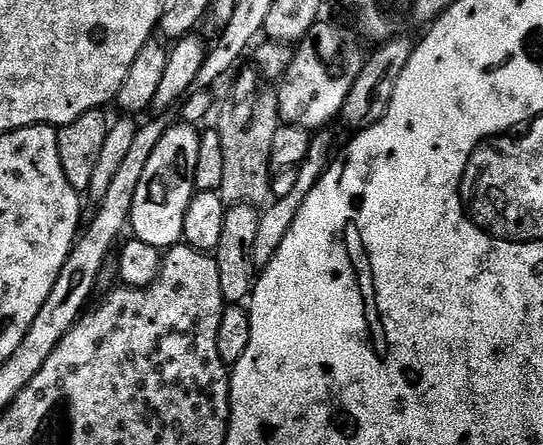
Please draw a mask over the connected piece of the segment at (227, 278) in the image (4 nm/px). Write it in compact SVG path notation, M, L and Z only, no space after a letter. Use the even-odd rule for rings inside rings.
M233 203L226 211L222 222L222 232L216 253L218 253L218 267L216 273L221 280L222 295L224 295L227 307L222 312L220 329L217 332L217 347L220 349L222 361L233 366L248 348L249 333L251 331L249 311L245 307L234 306L249 297L252 290L252 276L247 264L248 247L256 240L256 232L259 230L259 211L252 208L251 203Z

